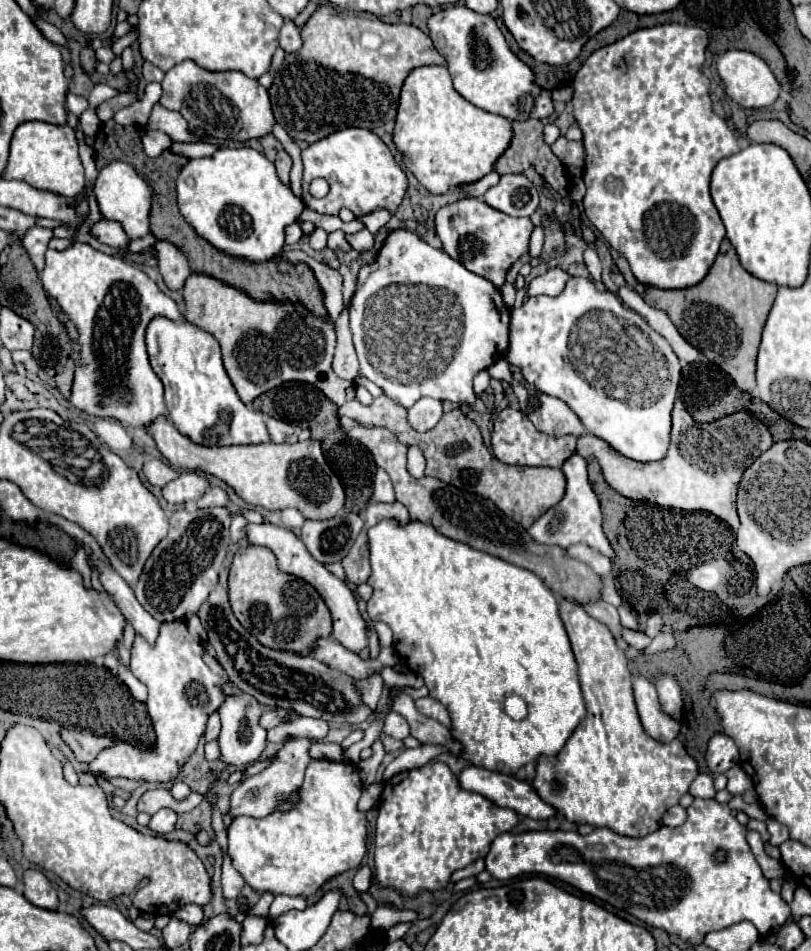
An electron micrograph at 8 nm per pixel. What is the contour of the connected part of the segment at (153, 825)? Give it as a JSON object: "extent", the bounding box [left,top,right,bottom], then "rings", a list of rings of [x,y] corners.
{"extent":[148,809,176,835],"rings":[[[160,809],[158,813],[152,815],[148,829],[158,835],[164,835],[164,833],[174,831],[174,825],[176,825],[176,813],[172,809]]]}

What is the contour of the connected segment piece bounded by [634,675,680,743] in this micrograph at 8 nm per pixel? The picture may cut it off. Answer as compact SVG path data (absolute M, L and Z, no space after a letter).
M642 675L634 677L634 697L636 697L638 715L644 725L644 731L652 739L668 743L680 735L680 723L662 711L658 693L652 681L648 681Z

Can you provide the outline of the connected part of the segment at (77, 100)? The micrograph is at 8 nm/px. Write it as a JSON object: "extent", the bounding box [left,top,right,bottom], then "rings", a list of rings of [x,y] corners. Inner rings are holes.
{"extent":[66,93,88,115],"rings":[[[68,93],[66,107],[68,107],[68,111],[70,111],[70,113],[80,115],[80,113],[82,113],[82,111],[88,107],[88,101],[86,101],[84,97],[78,97],[78,95],[74,95],[74,93]]]}

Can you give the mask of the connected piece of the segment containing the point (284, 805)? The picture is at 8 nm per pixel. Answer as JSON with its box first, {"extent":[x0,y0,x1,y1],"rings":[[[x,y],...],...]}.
{"extent":[276,789,300,813],"rings":[[[300,789],[292,791],[288,797],[282,797],[282,799],[278,801],[278,807],[276,807],[276,811],[282,811],[282,813],[286,813],[286,811],[294,809],[294,807],[296,807],[296,803],[298,803],[298,799],[300,799]]]}

